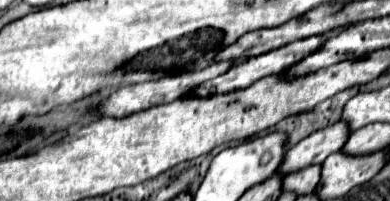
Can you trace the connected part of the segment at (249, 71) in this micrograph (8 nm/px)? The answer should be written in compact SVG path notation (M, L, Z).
M319 34L315 38L303 38L299 42L291 42L267 54L247 58L245 62L239 62L233 68L229 68L223 76L203 82L203 86L197 86L193 94L221 94L221 92L247 88L259 78L265 78L267 74L279 74L287 70L289 66L301 62L303 58L319 50L325 42L327 42L327 36Z

